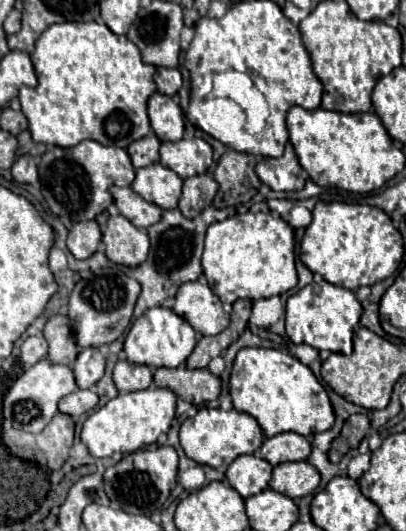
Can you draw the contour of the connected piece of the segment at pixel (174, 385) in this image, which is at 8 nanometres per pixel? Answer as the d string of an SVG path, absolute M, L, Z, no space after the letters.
M186 366L178 368L156 368L154 386L170 388L178 398L190 404L204 404L216 400L222 390L222 382L210 370L190 370Z

